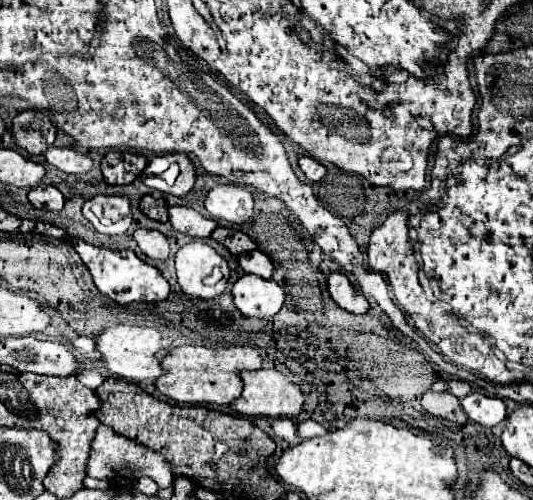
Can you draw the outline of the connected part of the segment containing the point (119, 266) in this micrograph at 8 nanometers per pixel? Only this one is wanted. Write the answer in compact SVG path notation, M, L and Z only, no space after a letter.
M80 240L76 244L76 252L84 260L86 268L90 270L96 288L106 294L110 300L118 304L130 304L130 302L158 302L166 300L170 294L170 284L162 276L162 272L146 262L142 262L132 250L112 250L112 248L100 248L94 244L88 244Z

